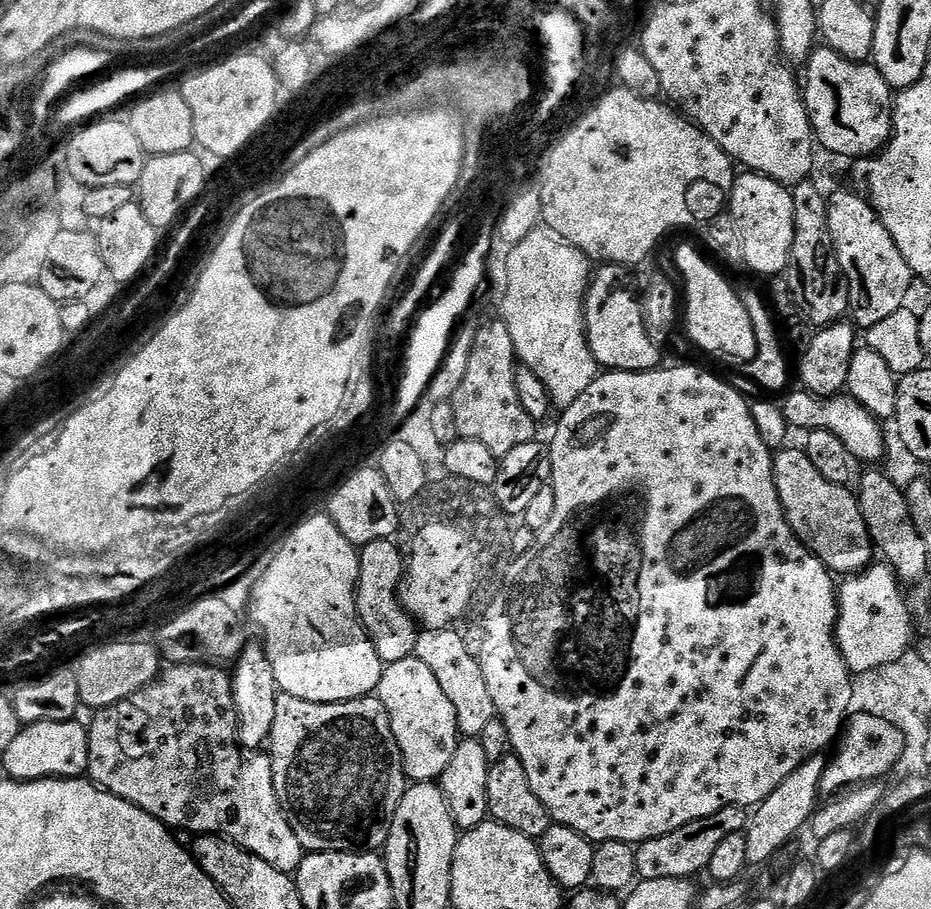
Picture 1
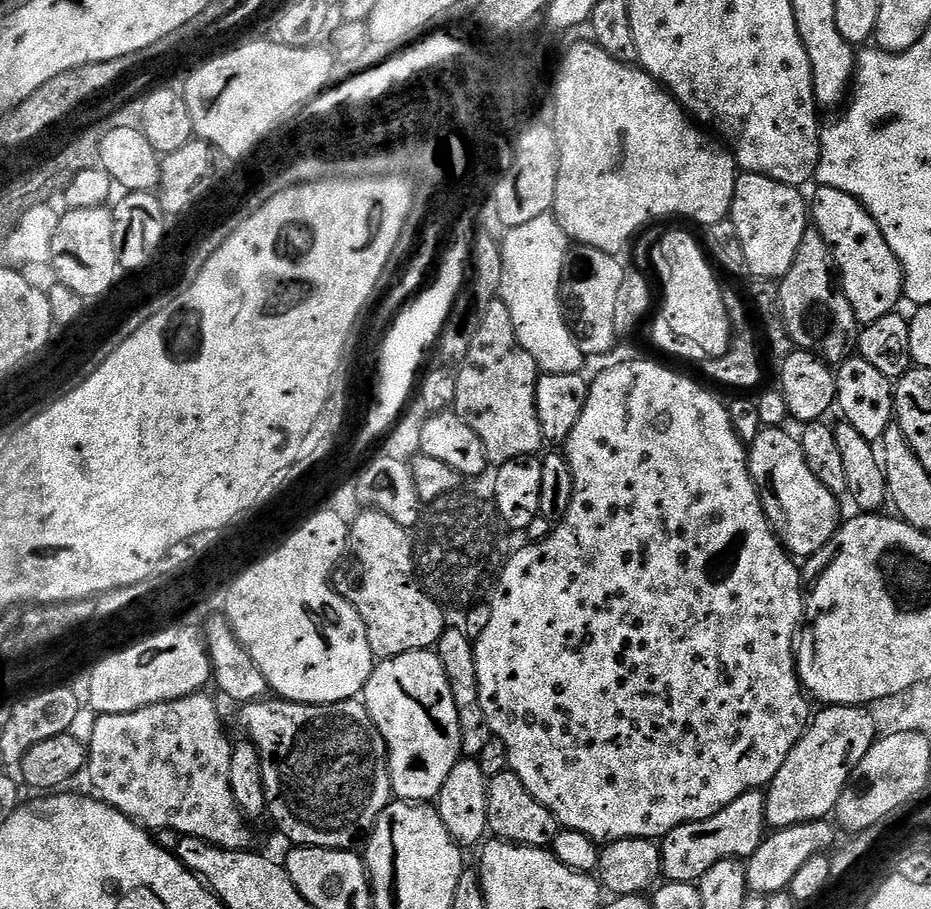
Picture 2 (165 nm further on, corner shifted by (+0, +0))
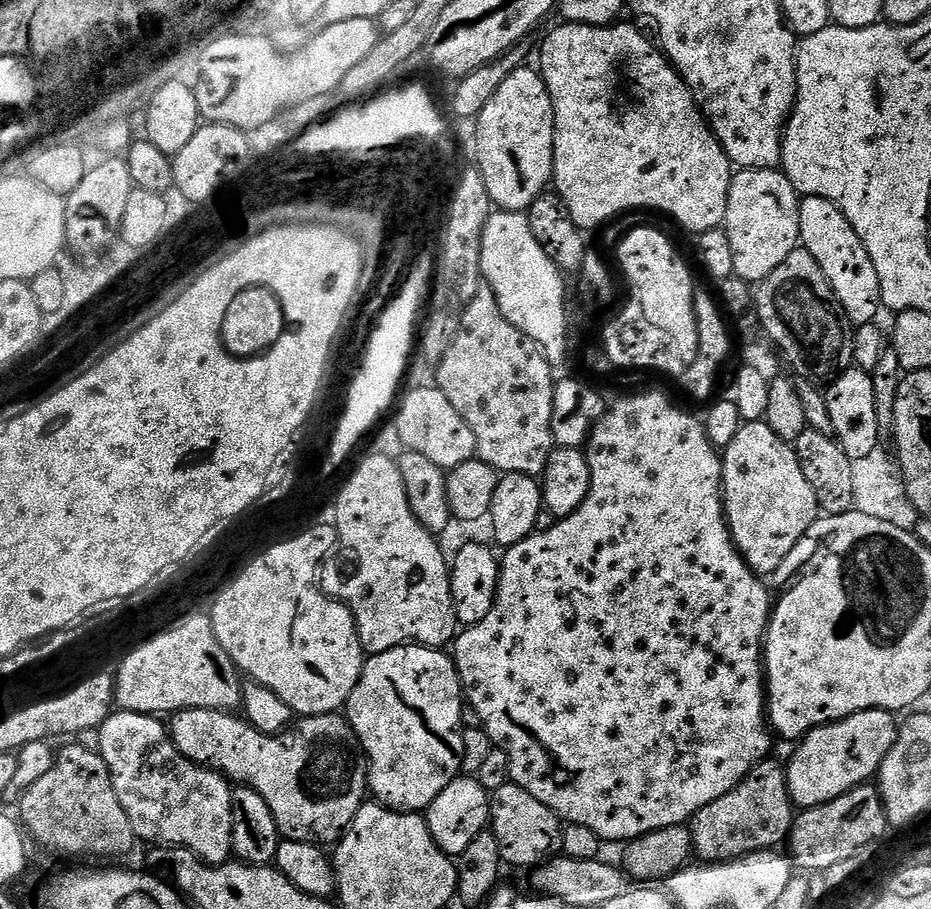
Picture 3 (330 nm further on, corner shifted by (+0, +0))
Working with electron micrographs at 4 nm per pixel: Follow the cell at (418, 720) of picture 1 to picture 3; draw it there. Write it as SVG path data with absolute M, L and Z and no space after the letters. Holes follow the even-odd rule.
M404 644L365 659L358 686L354 686L346 705L346 719L368 757L368 786L379 803L393 810L423 813L434 798L461 775L462 734L466 724L464 708L466 712L456 661L447 651L426 648L422 644Z

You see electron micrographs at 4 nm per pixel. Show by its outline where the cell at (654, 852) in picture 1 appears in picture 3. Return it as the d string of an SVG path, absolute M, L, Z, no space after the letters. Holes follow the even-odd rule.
M769 758L750 774L730 794L702 806L690 821L692 850L695 859L710 864L722 864L725 860L737 860L752 852L776 850L792 834L794 805L788 793L788 773L785 765Z

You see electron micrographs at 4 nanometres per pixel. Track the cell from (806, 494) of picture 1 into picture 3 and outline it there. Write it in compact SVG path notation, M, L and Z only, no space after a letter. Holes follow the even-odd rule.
M763 420L741 423L734 442L722 449L722 463L724 518L732 540L757 576L771 577L821 515L814 490L810 490L806 474L802 474L795 447L778 438Z

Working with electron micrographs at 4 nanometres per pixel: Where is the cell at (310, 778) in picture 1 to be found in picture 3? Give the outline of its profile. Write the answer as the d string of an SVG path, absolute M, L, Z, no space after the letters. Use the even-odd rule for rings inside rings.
M183 708L171 720L170 739L177 750L190 762L223 774L233 785L247 785L258 790L258 794L266 798L266 806L270 806L270 814L274 814L274 822L283 839L317 846L335 845L352 825L369 795L368 757L364 755L356 731L343 715L305 716L297 719L291 728L273 736L262 734L253 724L231 711Z

